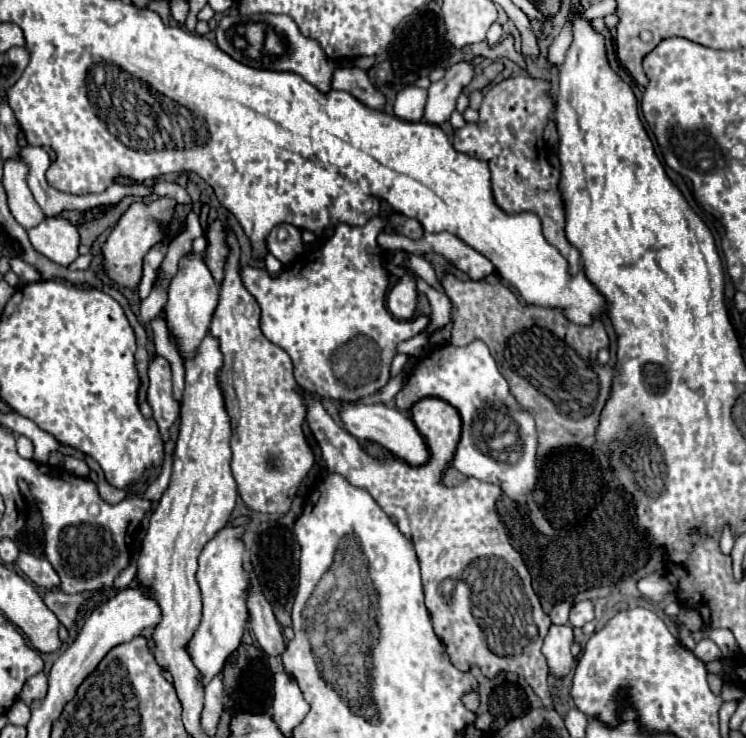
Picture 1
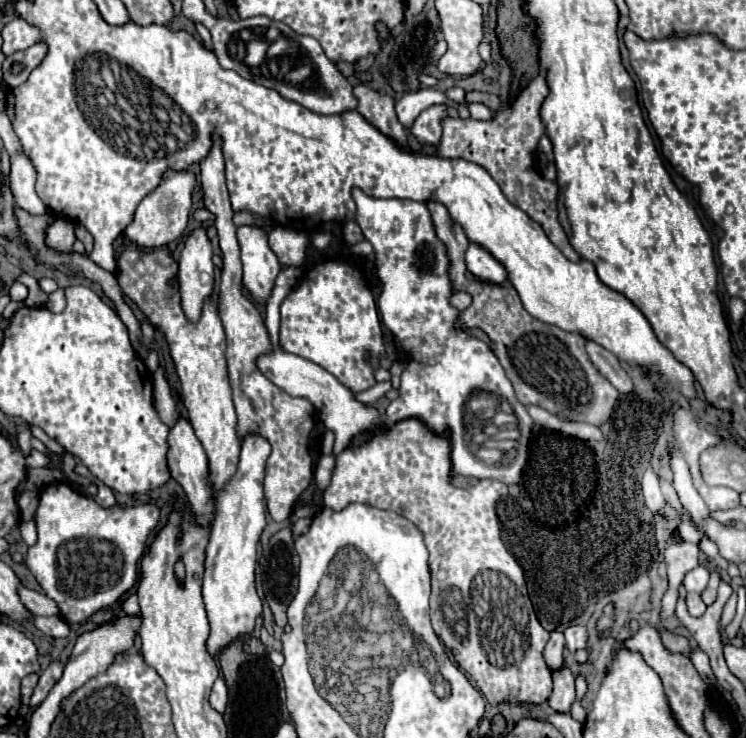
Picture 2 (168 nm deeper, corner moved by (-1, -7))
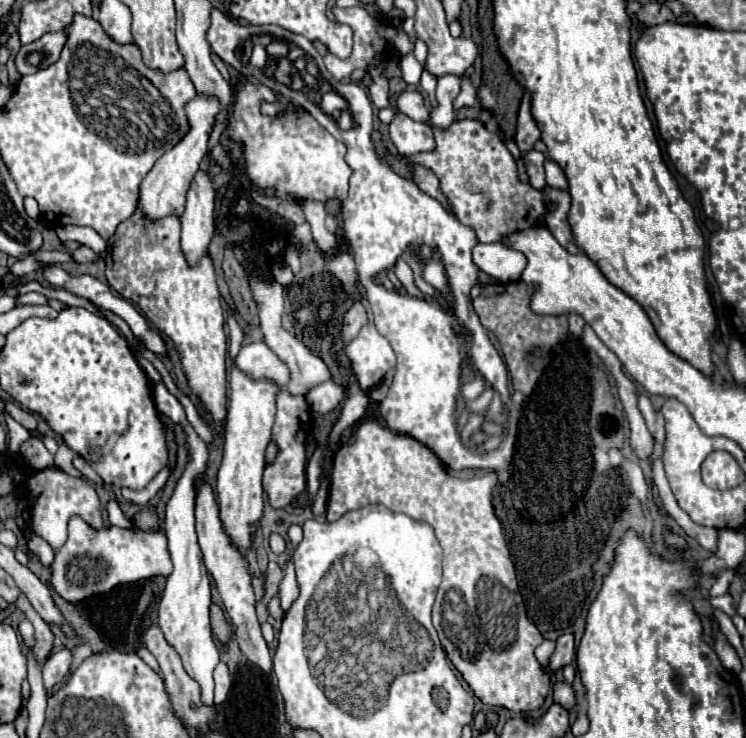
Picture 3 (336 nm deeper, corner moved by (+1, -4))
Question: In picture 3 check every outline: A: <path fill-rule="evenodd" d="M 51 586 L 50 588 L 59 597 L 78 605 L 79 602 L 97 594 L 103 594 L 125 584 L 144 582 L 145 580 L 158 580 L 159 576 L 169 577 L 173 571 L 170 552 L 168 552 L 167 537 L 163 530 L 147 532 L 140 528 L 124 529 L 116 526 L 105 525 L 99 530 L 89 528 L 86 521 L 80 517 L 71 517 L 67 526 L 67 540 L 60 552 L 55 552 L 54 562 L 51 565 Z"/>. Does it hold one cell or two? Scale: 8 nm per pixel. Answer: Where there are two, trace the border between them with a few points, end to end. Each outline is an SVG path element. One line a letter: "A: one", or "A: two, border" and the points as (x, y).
A: one

